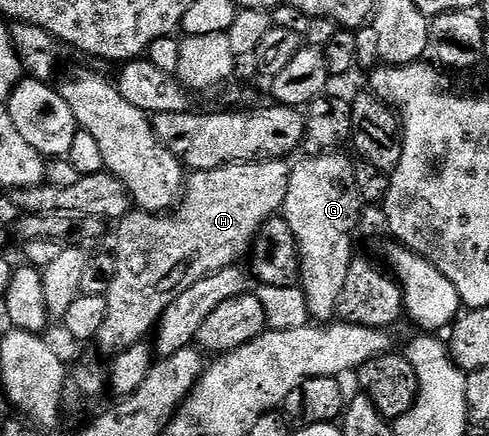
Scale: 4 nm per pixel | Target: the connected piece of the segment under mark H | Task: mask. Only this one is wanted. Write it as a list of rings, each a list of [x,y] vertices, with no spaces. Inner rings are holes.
[[[280,159],[200,169],[186,178],[182,202],[170,215],[132,211],[118,222],[119,262],[115,265],[111,286],[105,290],[107,314],[95,336],[101,352],[114,355],[139,341],[147,341],[177,295],[189,291],[189,287],[201,283],[201,279],[232,268],[238,257],[248,256],[264,223],[282,210],[285,197],[289,195],[292,166],[287,164],[286,160]]]

